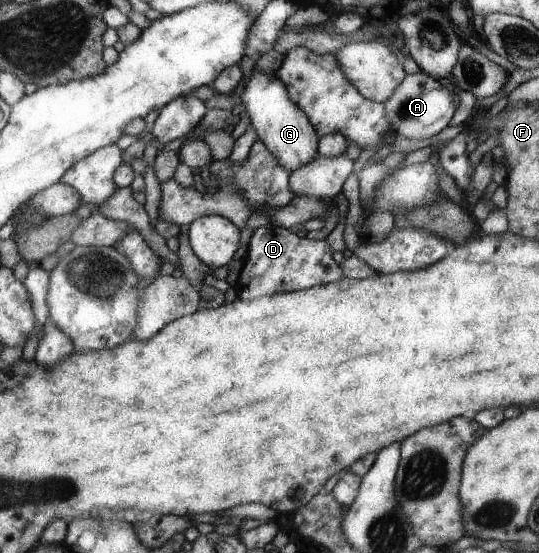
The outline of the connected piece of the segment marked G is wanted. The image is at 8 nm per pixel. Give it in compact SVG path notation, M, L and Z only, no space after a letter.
M254 68L251 74L242 77L241 95L235 98L247 112L250 126L255 128L258 138L263 141L269 152L279 160L279 164L287 172L295 172L309 162L313 162L318 155L319 137L313 123L307 118L293 100L287 90L286 83L278 77L277 72L267 74L263 70Z

